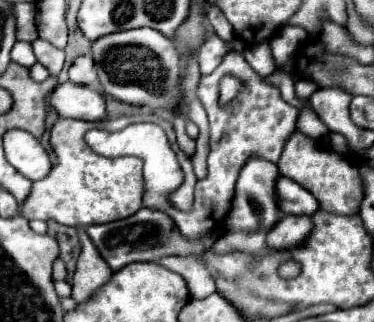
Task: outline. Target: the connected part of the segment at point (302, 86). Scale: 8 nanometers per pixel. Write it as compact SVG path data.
M298 80L294 86L296 86L296 94L298 94L300 98L304 98L304 100L310 98L310 94L312 94L314 90L318 90L318 86L316 86L314 82L308 82L308 80Z

